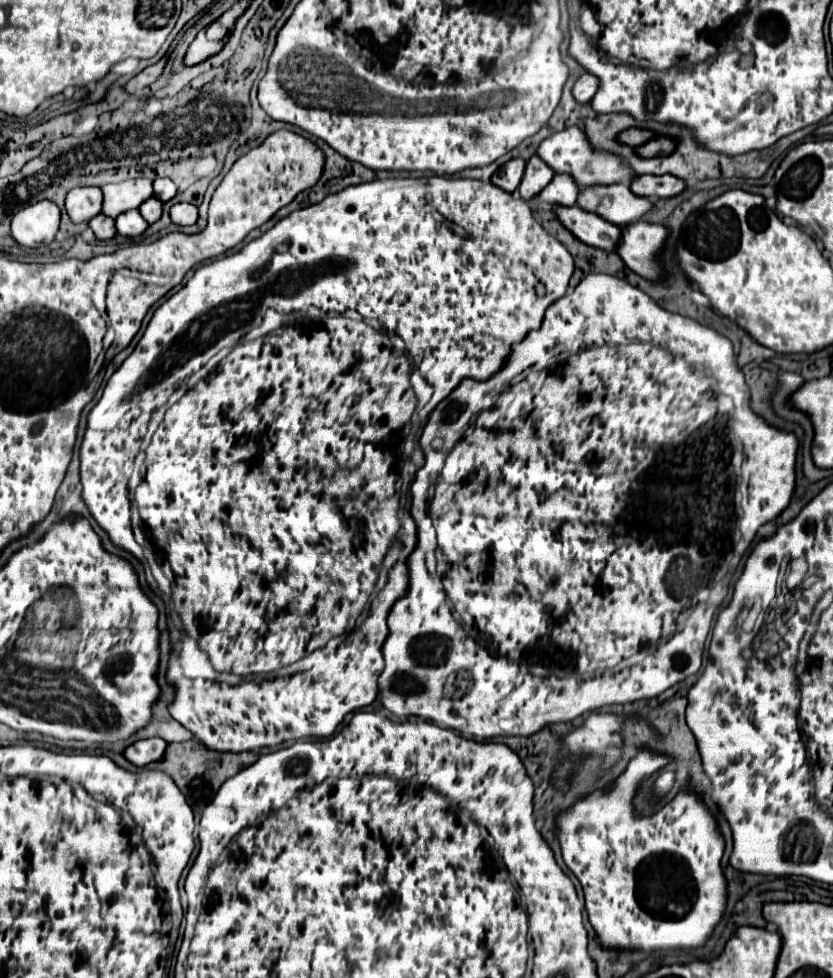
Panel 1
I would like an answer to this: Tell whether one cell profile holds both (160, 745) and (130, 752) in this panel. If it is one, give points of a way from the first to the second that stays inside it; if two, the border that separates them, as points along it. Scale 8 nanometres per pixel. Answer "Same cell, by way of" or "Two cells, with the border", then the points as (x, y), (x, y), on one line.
Same cell, by way of (154, 755), (132, 755)

